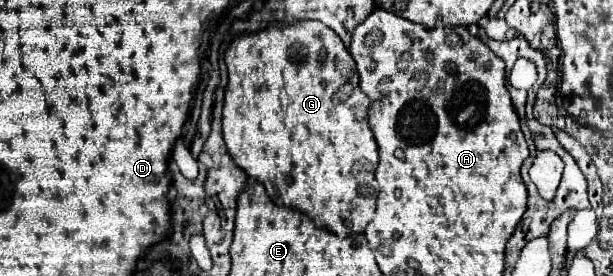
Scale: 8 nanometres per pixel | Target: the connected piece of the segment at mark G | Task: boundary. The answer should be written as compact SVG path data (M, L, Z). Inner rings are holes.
M294 23L294 27L268 27L266 31L258 31L256 35L240 35L232 41L226 51L226 67L228 67L228 87L224 97L224 117L222 131L230 157L234 163L254 181L266 187L270 199L274 199L282 207L296 207L302 215L306 215L314 225L332 231L338 237L364 233L374 211L376 211L376 167L378 167L378 143L368 123L370 99L360 89L358 71L354 67L354 59L350 57L344 43L330 31L330 27L322 27L322 23Z

